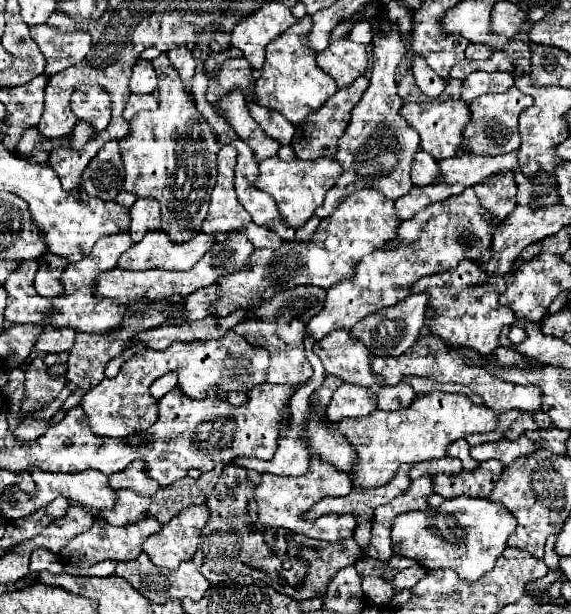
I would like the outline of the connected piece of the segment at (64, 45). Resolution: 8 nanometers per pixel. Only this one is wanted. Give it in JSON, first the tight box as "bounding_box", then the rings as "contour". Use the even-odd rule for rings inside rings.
{"bounding_box":[30,24,92,76],"contour":[[[48,24],[30,26],[32,40],[38,44],[42,54],[46,56],[46,76],[58,74],[68,66],[74,66],[86,58],[92,46],[92,36],[88,32],[60,32]]]}

